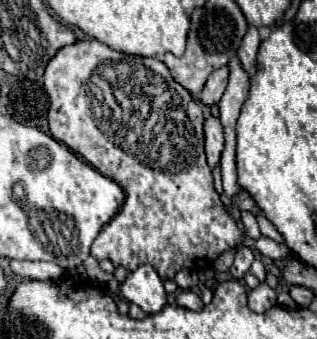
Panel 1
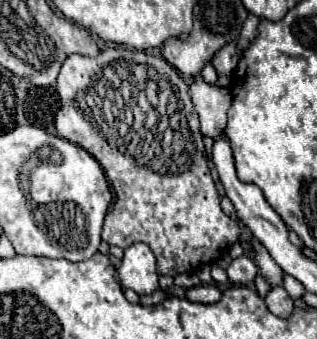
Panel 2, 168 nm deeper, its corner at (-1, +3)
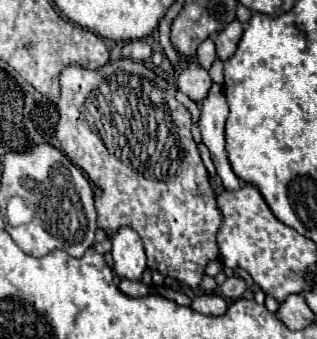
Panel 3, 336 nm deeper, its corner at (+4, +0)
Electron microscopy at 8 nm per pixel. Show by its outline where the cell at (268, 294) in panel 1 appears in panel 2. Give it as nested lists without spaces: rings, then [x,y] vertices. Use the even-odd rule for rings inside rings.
[[[272,287],[270,293],[264,297],[270,313],[274,313],[276,317],[288,319],[294,311],[294,299],[282,289],[282,287]]]

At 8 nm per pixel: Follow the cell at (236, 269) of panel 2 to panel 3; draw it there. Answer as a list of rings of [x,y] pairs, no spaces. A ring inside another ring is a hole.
[[[239,276],[227,278],[227,280],[223,282],[223,286],[221,286],[221,292],[223,292],[223,296],[225,296],[227,300],[237,300],[237,298],[241,298],[241,296],[245,294],[245,290],[247,290],[247,286],[245,286],[243,278],[239,278]]]

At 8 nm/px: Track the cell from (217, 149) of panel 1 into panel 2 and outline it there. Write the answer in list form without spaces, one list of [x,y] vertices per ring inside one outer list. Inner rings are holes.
[[[194,79],[188,85],[188,93],[200,115],[202,133],[218,137],[226,129],[226,113],[232,103],[230,91],[226,87],[210,85],[204,79]]]

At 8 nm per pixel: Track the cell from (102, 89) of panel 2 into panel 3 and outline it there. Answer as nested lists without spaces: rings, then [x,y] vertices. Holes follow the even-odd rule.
[[[129,58],[109,60],[97,70],[67,66],[61,72],[59,84],[61,96],[55,136],[61,142],[61,150],[95,186],[97,226],[107,232],[107,238],[119,228],[133,228],[145,244],[147,266],[151,270],[171,276],[189,288],[197,288],[207,262],[219,258],[217,234],[223,214],[217,208],[215,192],[209,186],[207,170],[191,136],[191,114],[175,98],[175,86],[145,64]]]

